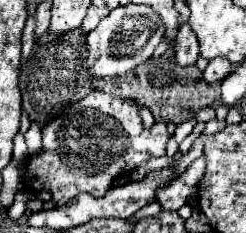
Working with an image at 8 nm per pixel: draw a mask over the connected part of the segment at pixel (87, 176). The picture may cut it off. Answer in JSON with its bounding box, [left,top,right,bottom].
[24,92,170,206]

